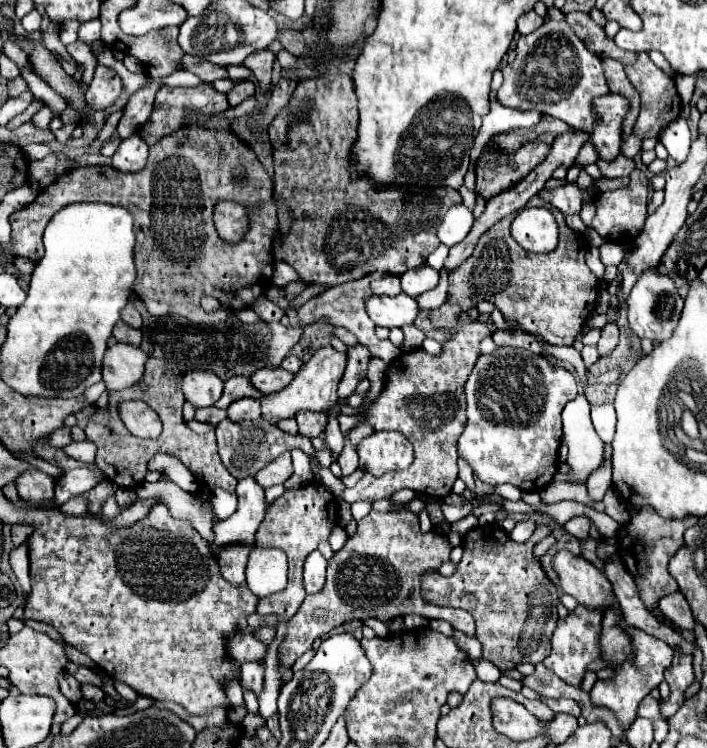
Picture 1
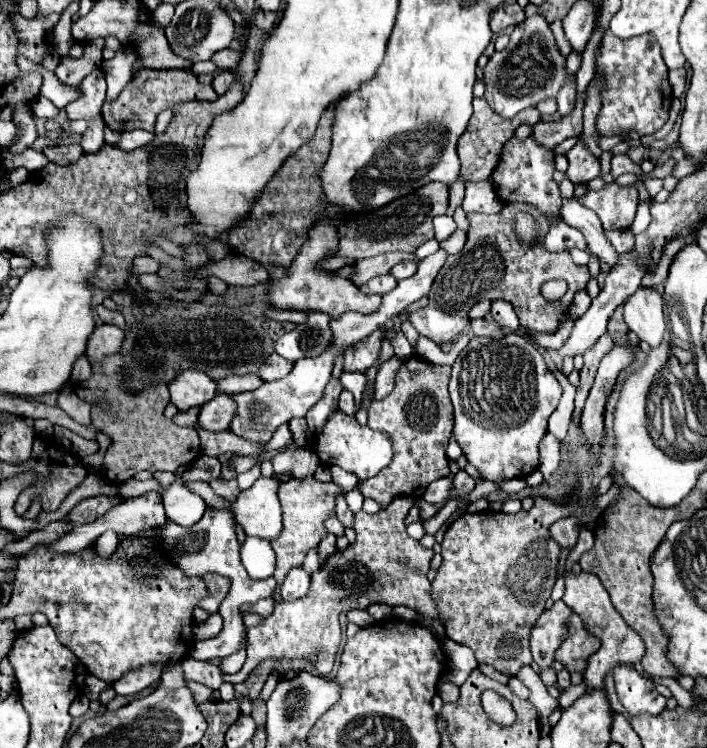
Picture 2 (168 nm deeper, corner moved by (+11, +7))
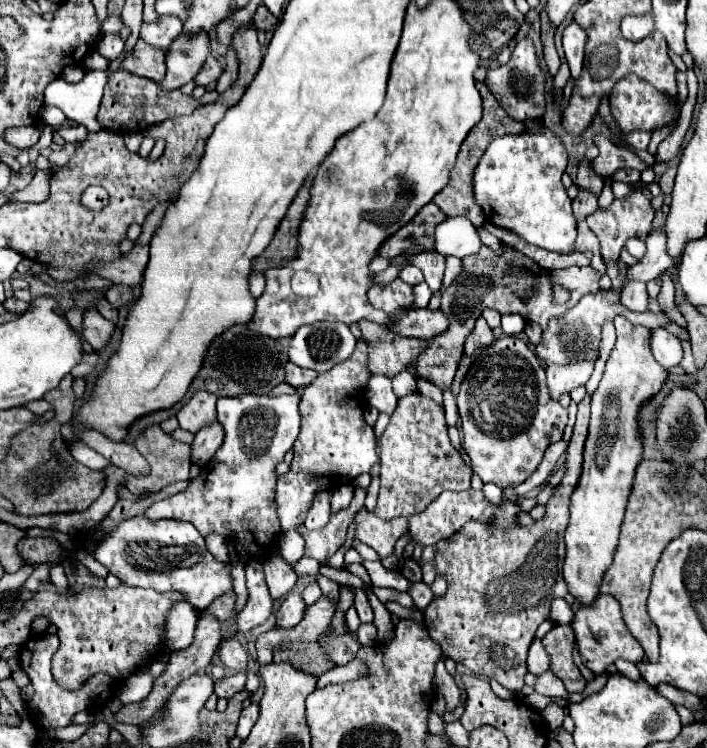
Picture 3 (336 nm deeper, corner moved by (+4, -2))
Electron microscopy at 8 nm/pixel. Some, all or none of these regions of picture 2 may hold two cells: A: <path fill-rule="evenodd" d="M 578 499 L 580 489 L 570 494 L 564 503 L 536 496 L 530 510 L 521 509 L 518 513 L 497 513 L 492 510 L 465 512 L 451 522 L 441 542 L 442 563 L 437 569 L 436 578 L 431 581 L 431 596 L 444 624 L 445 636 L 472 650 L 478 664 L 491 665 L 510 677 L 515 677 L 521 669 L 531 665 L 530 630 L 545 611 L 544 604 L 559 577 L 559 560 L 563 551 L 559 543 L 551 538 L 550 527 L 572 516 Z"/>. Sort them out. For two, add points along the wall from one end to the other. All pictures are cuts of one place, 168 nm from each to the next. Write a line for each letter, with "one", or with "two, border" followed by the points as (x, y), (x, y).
A: one

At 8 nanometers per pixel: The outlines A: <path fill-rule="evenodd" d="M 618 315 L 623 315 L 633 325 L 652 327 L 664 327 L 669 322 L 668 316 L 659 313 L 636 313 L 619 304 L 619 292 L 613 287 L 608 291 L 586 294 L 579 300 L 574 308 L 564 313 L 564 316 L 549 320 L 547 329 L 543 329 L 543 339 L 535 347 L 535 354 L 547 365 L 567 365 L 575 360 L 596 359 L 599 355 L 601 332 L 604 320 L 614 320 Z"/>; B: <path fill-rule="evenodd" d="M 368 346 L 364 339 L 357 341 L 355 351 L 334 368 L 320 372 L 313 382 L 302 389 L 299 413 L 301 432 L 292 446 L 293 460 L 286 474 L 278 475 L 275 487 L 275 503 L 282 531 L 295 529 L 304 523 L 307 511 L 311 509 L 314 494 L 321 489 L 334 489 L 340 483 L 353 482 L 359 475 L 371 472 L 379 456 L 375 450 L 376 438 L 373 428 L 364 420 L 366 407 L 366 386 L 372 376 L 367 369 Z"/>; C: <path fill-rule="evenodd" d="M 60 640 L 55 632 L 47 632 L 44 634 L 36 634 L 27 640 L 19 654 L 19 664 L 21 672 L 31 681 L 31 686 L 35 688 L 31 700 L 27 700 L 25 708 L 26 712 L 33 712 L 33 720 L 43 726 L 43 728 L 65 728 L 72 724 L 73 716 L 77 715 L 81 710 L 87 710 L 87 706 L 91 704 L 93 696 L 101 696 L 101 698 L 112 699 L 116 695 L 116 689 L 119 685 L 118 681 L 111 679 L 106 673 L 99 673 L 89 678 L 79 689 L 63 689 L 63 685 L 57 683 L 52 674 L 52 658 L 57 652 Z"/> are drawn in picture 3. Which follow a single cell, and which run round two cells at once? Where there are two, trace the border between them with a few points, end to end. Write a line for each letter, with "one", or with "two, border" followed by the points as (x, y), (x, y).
A: one
B: one
C: one

